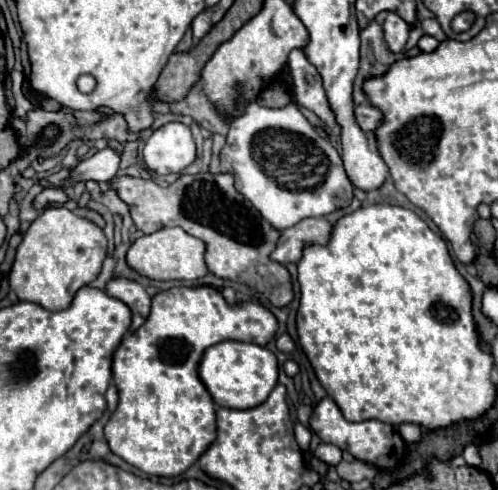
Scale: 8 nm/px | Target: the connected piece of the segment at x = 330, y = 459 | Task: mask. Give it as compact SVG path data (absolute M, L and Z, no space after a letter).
M321 443L317 449L315 449L315 455L325 461L327 465L337 465L341 461L341 449L335 447L335 445L327 445L327 443Z

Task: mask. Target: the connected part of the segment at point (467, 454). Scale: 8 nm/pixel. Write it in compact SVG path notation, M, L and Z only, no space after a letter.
M469 443L465 449L463 449L463 459L471 465L471 467L479 467L481 465L481 457L479 457L479 449L477 449L477 445L473 445L473 443Z

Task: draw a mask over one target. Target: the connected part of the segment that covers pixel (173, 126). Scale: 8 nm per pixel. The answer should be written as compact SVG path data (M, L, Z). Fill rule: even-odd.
M177 121L159 127L145 141L143 159L145 165L157 175L183 171L195 161L195 143L191 129Z

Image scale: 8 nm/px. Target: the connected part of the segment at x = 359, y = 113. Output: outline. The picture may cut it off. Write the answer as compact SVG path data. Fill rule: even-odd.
M373 105L355 107L355 119L363 131L375 131L383 123L383 113Z

